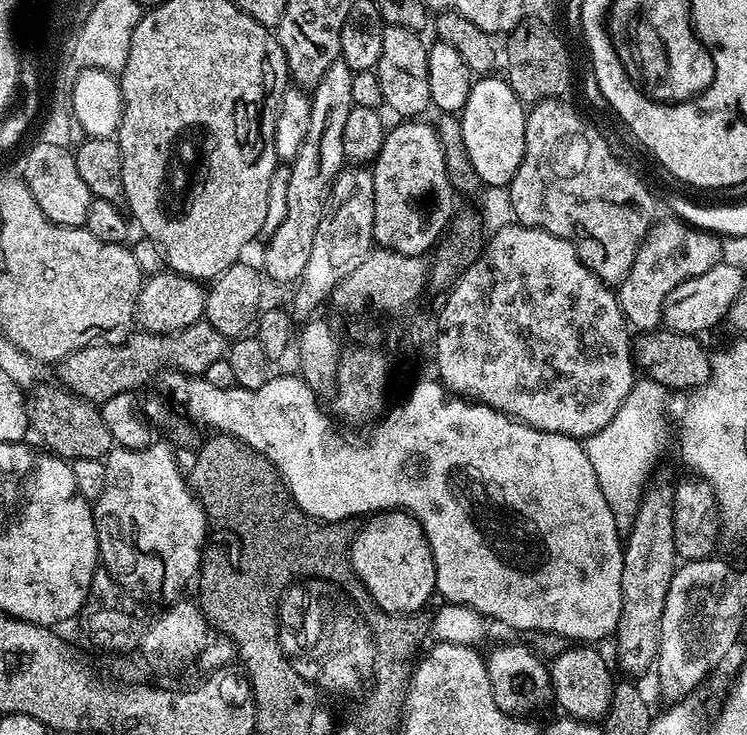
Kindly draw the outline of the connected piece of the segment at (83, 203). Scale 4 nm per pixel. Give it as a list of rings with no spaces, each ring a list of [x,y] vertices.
[[[40,143],[27,149],[22,162],[28,166],[31,193],[46,219],[52,224],[61,224],[63,228],[83,228],[94,197],[90,186],[86,186],[78,175],[75,155],[68,148]]]

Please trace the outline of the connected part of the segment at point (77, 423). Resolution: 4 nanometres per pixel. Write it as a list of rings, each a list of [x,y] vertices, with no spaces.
[[[40,384],[30,392],[28,422],[33,433],[44,439],[43,447],[61,458],[94,458],[104,460],[114,445],[106,422],[102,422],[99,407],[73,395],[66,388],[52,384]]]

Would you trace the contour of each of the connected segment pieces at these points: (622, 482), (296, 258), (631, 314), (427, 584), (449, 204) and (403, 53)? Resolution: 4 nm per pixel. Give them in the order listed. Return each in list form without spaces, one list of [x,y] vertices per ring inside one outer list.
[[[637,379],[612,421],[583,441],[584,452],[598,477],[598,486],[602,486],[602,494],[606,494],[606,502],[621,529],[631,528],[640,500],[650,484],[648,475],[655,470],[664,452],[664,443],[668,440],[668,396],[658,382]]]
[[[340,57],[330,64],[330,69],[322,76],[321,82],[312,90],[310,129],[302,149],[292,161],[291,176],[286,192],[286,216],[282,224],[269,237],[264,254],[265,275],[280,281],[291,283],[306,268],[314,246],[314,237],[318,225],[328,209],[331,197],[332,181],[343,169],[344,143],[343,127],[355,105],[353,96],[353,78],[355,71]]]
[[[679,218],[669,219],[657,219],[644,233],[628,274],[618,285],[618,299],[625,321],[636,330],[659,329],[664,318],[663,304],[666,294],[674,290],[678,282],[686,282],[698,274],[706,274],[706,270],[722,260],[722,240],[719,235],[692,227]]]
[[[381,510],[368,522],[352,542],[352,571],[382,611],[419,613],[436,592],[436,567],[422,526],[412,513],[403,510]]]
[[[400,122],[397,128],[387,129],[382,150],[376,156],[370,171],[374,186],[374,224],[373,238],[381,248],[407,256],[423,257],[424,251],[431,249],[441,239],[457,209],[458,193],[452,187],[446,162],[442,154],[440,139],[435,127],[420,122]]]
[[[402,26],[385,27],[382,38],[380,60],[374,67],[378,82],[381,83],[381,92],[384,95],[383,103],[393,108],[400,118],[416,118],[419,112],[429,111],[432,99],[430,98],[430,74],[428,73],[428,49],[424,44],[425,37],[418,32],[412,32]]]

